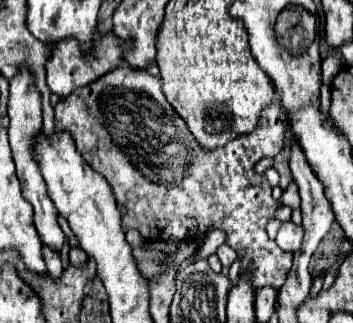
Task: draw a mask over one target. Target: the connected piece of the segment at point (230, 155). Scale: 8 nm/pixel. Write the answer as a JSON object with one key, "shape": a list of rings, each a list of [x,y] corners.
{"shape":[[[120,66],[106,72],[96,82],[74,90],[70,96],[60,98],[54,106],[54,124],[56,132],[72,134],[76,150],[84,156],[86,162],[92,164],[94,170],[98,170],[110,182],[118,204],[126,208],[126,216],[122,218],[124,230],[136,228],[146,240],[168,240],[170,236],[178,240],[192,240],[204,234],[208,226],[222,228],[226,232],[226,244],[234,246],[236,252],[244,258],[242,270],[254,264],[256,288],[274,286],[278,290],[284,284],[284,278],[292,266],[292,254],[284,252],[276,246],[274,240],[268,238],[266,224],[282,206],[300,206],[298,188],[296,184],[290,184],[284,190],[282,198],[274,200],[270,196],[270,184],[266,182],[266,178],[254,174],[254,164],[260,158],[274,156],[284,146],[284,116],[278,98],[262,112],[254,136],[238,136],[224,148],[202,152],[194,136],[188,132],[186,124],[166,102],[162,92],[162,78],[152,76],[146,70]]]}

